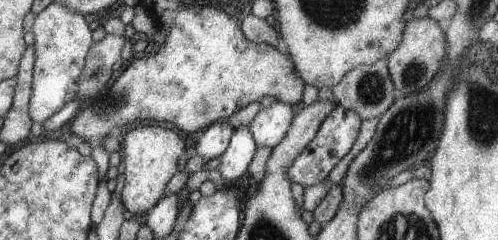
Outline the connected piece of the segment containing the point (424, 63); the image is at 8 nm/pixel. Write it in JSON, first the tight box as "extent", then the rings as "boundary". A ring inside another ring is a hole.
{"extent":[387,16,445,95],"boundary":[[[424,16],[412,18],[405,23],[398,47],[387,57],[387,68],[395,91],[399,95],[413,94],[420,91],[431,80],[440,67],[440,60],[445,54],[445,33],[437,22]]]}

